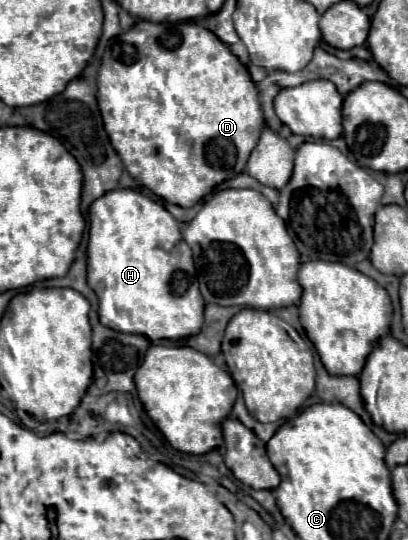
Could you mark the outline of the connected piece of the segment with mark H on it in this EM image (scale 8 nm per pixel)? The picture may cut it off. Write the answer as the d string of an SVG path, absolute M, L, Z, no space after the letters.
M114 189L90 205L88 285L100 301L100 323L122 333L146 335L150 341L196 335L204 323L204 299L198 291L192 251L180 235L178 221L154 199L134 189Z

